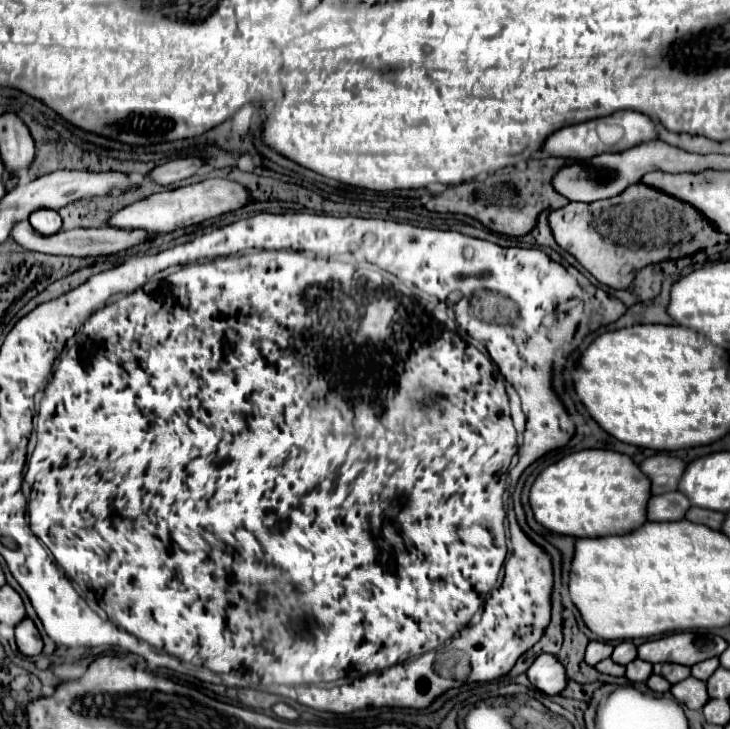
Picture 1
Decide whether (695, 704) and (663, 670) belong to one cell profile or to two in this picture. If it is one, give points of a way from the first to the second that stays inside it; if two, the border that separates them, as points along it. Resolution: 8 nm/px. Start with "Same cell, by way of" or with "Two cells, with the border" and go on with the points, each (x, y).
Two cells, with the border (672, 685), (676, 684), (677, 682), (682, 682), (685, 678), (688, 678), (691, 675)

